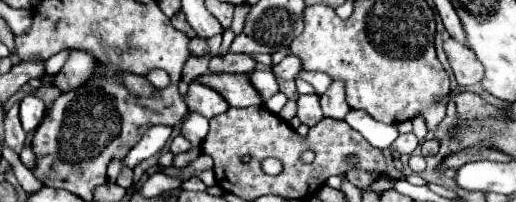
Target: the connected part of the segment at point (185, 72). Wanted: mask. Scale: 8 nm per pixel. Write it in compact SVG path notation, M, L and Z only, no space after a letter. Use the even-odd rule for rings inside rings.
M190 57L182 69L182 81L190 85L196 77L202 77L206 73L208 73L208 57L202 57L202 59Z

